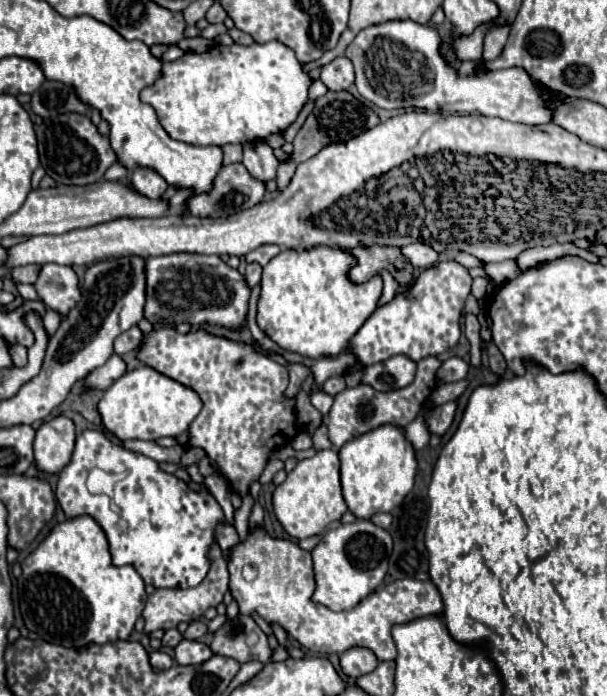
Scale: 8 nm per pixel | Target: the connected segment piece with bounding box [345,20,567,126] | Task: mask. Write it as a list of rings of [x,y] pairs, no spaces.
[[[395,20],[361,30],[347,46],[345,56],[355,66],[355,86],[359,94],[379,108],[423,108],[427,112],[473,112],[483,116],[499,116],[511,122],[541,126],[553,120],[553,110],[543,92],[551,92],[551,100],[563,102],[565,94],[547,88],[529,78],[525,68],[505,68],[487,72],[485,76],[459,78],[439,52],[439,34],[433,26],[421,26],[411,20]]]

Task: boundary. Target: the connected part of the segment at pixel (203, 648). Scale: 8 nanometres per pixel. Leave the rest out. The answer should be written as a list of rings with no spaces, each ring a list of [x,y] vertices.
[[[181,640],[177,646],[175,646],[175,660],[183,666],[189,666],[189,664],[203,664],[205,660],[209,660],[213,656],[211,648],[203,642],[195,642],[195,640]]]

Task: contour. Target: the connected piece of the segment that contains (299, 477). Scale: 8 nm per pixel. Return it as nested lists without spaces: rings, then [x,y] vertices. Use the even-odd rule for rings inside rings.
[[[319,450],[315,456],[301,460],[287,474],[287,480],[275,488],[273,508],[283,528],[297,540],[321,534],[331,522],[339,520],[347,512],[347,504],[341,496],[337,450]]]

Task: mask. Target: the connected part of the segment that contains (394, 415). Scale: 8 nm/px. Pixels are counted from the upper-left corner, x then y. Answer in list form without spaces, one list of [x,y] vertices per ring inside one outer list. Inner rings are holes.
[[[433,356],[423,358],[417,366],[415,380],[401,390],[377,392],[371,386],[359,384],[355,388],[345,388],[343,392],[339,392],[335,396],[335,402],[333,402],[331,410],[329,410],[329,416],[325,420],[327,430],[329,430],[329,440],[333,442],[333,446],[339,450],[351,438],[357,438],[365,432],[371,432],[373,428],[379,428],[381,424],[393,424],[397,428],[405,428],[409,422],[413,422],[415,416],[421,412],[423,402],[429,398],[429,394],[437,386],[435,372],[437,372],[439,366],[441,366],[441,362],[437,358],[433,358]]]

